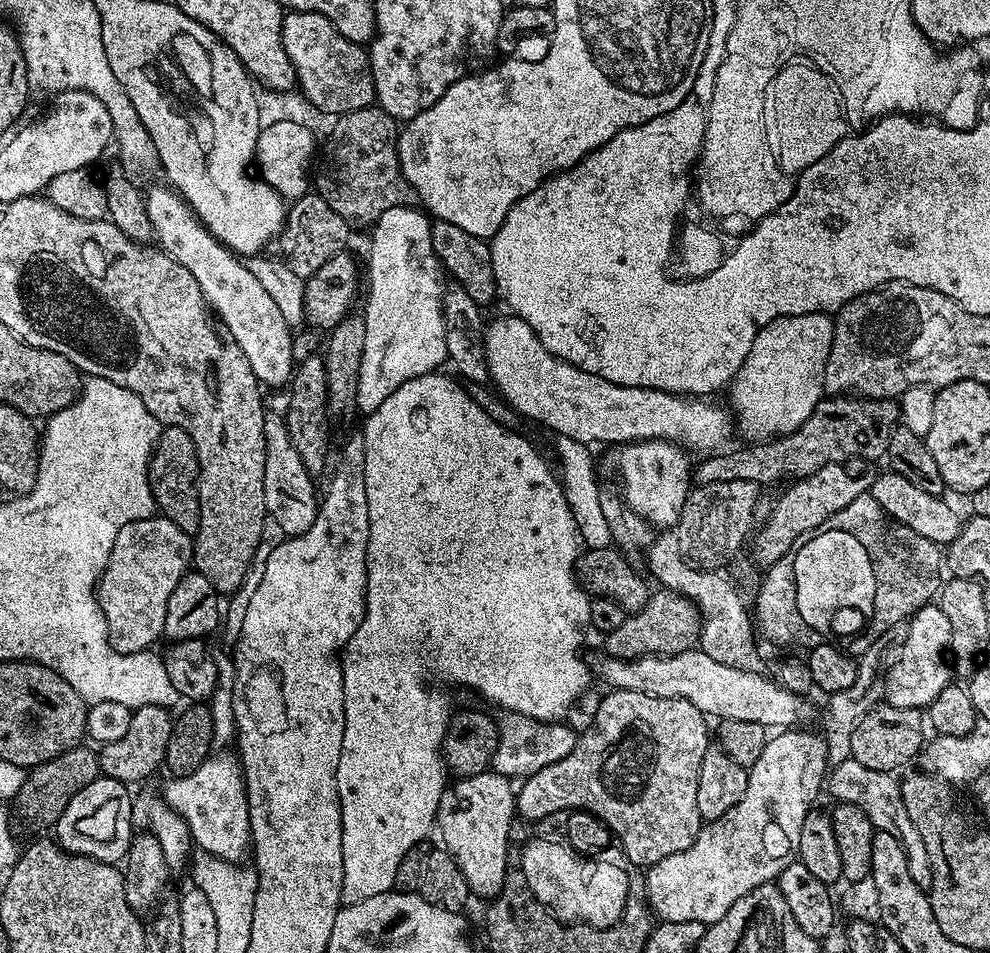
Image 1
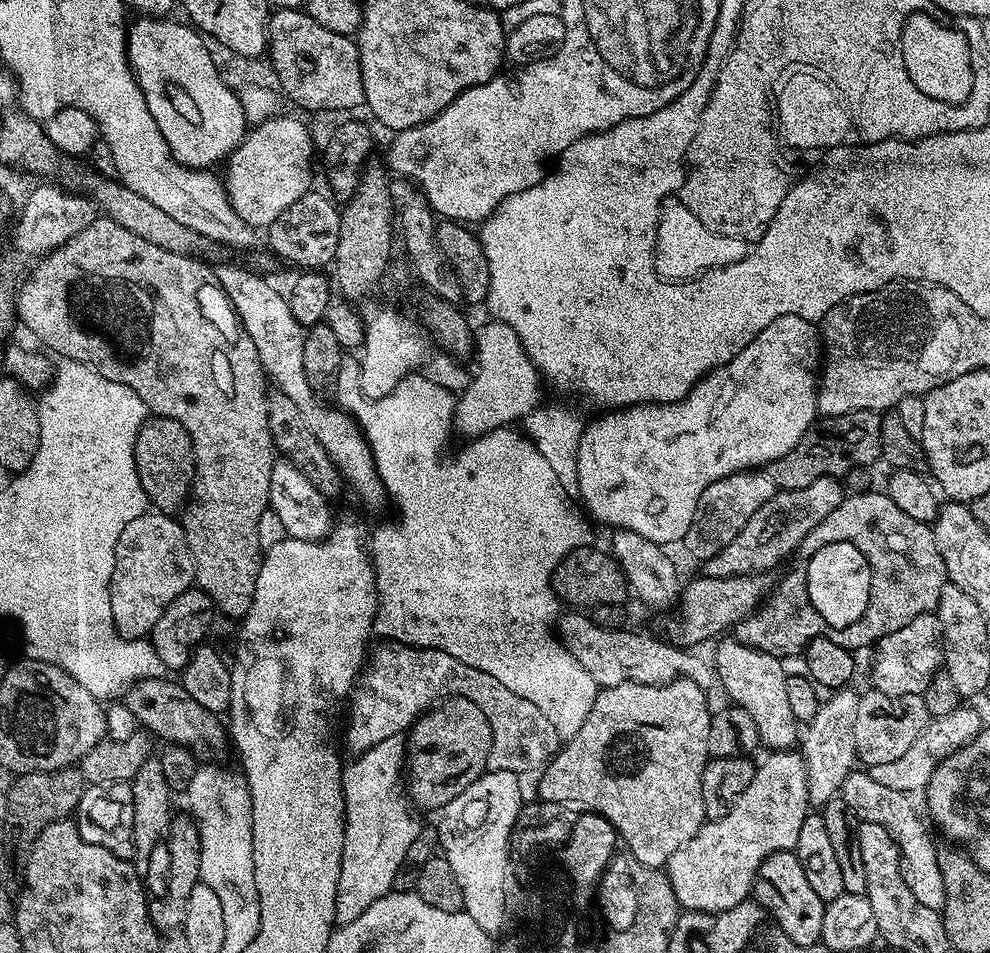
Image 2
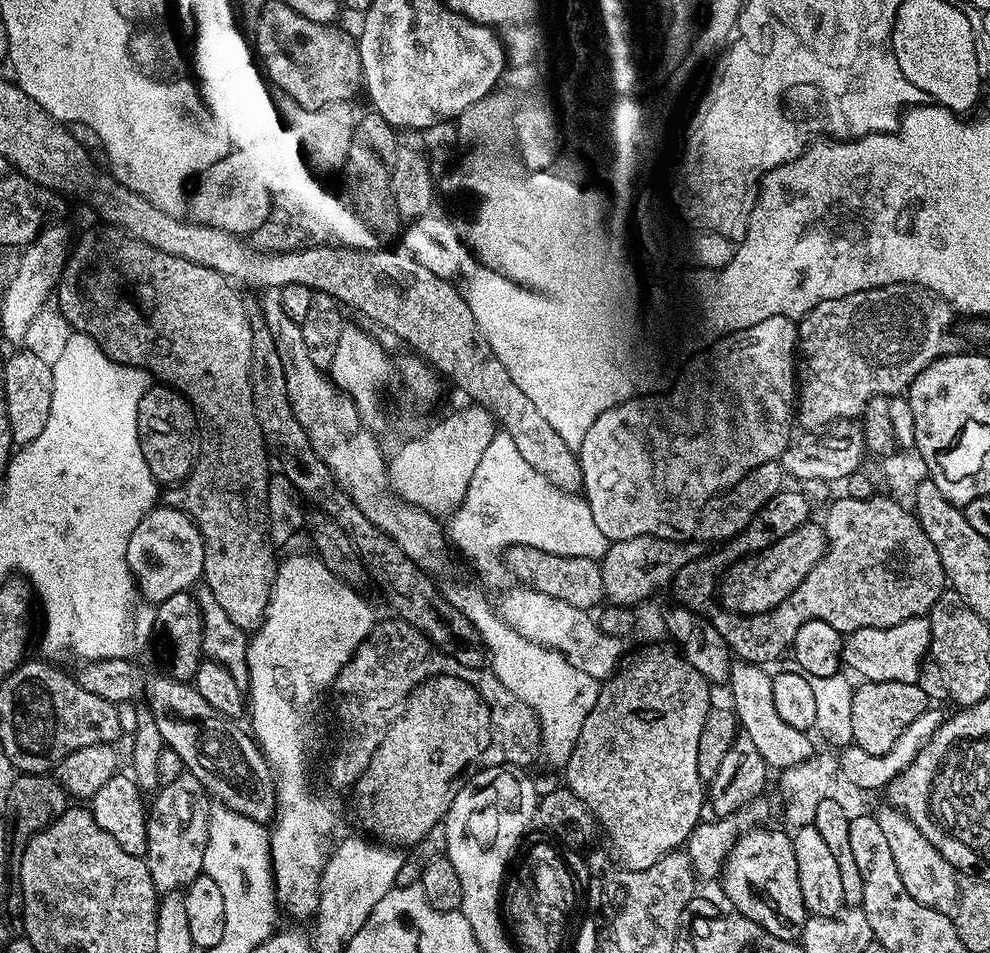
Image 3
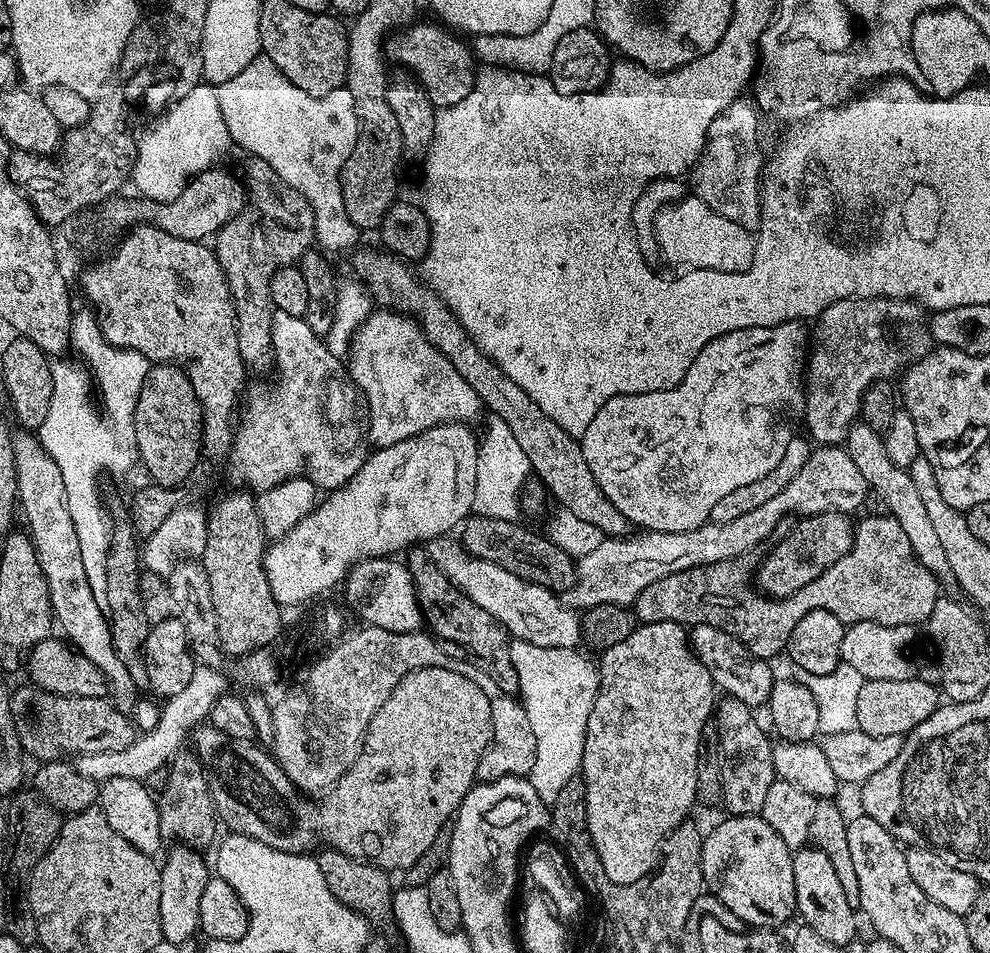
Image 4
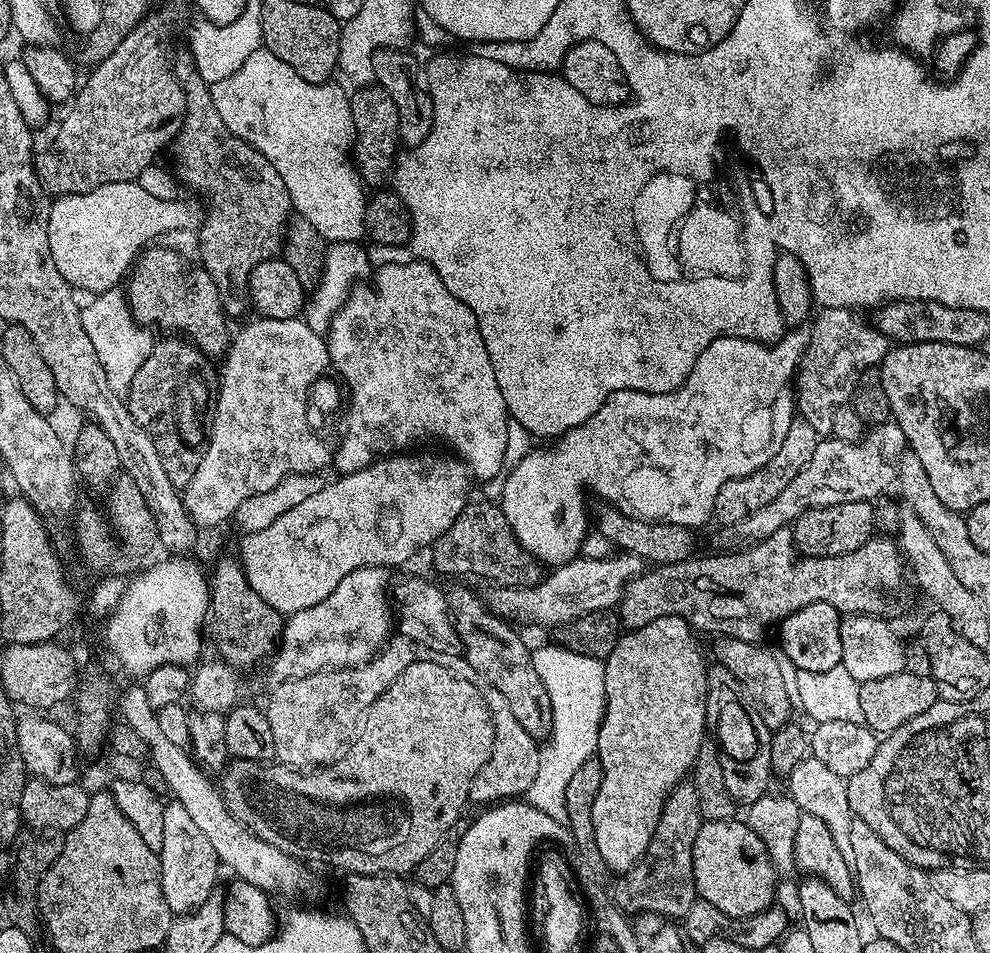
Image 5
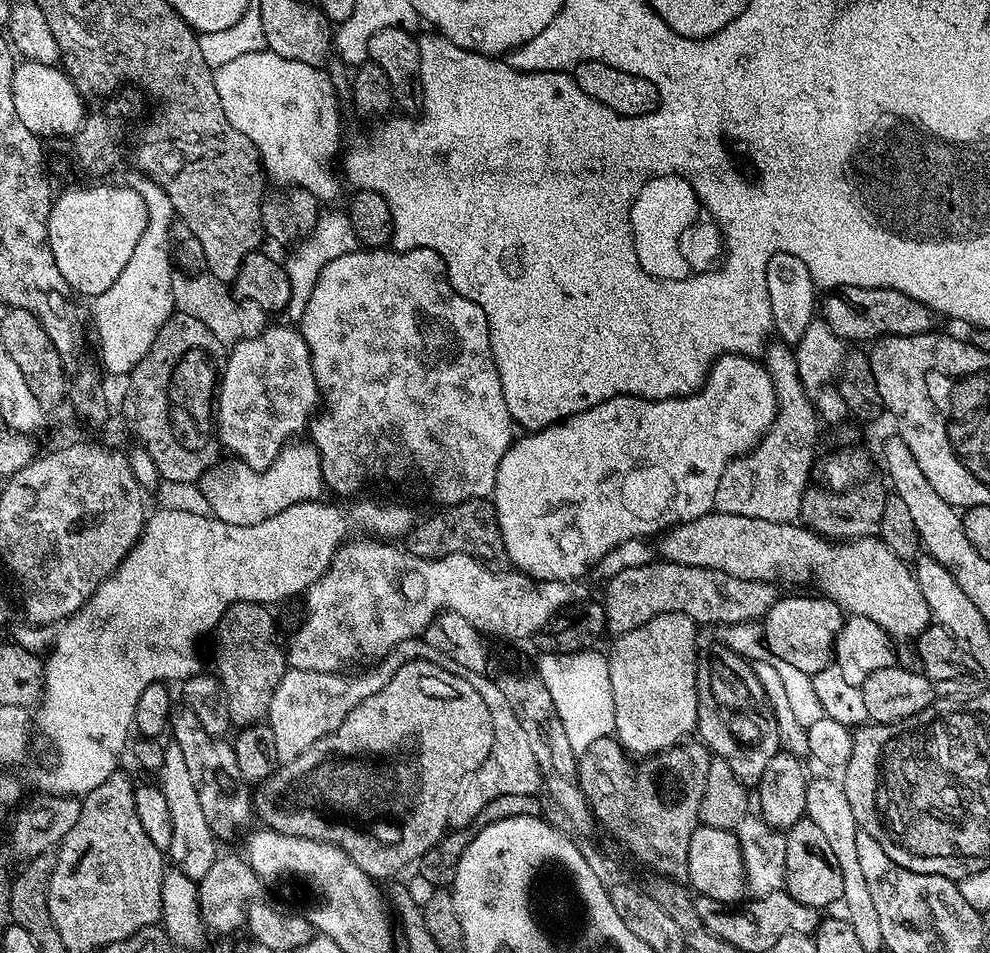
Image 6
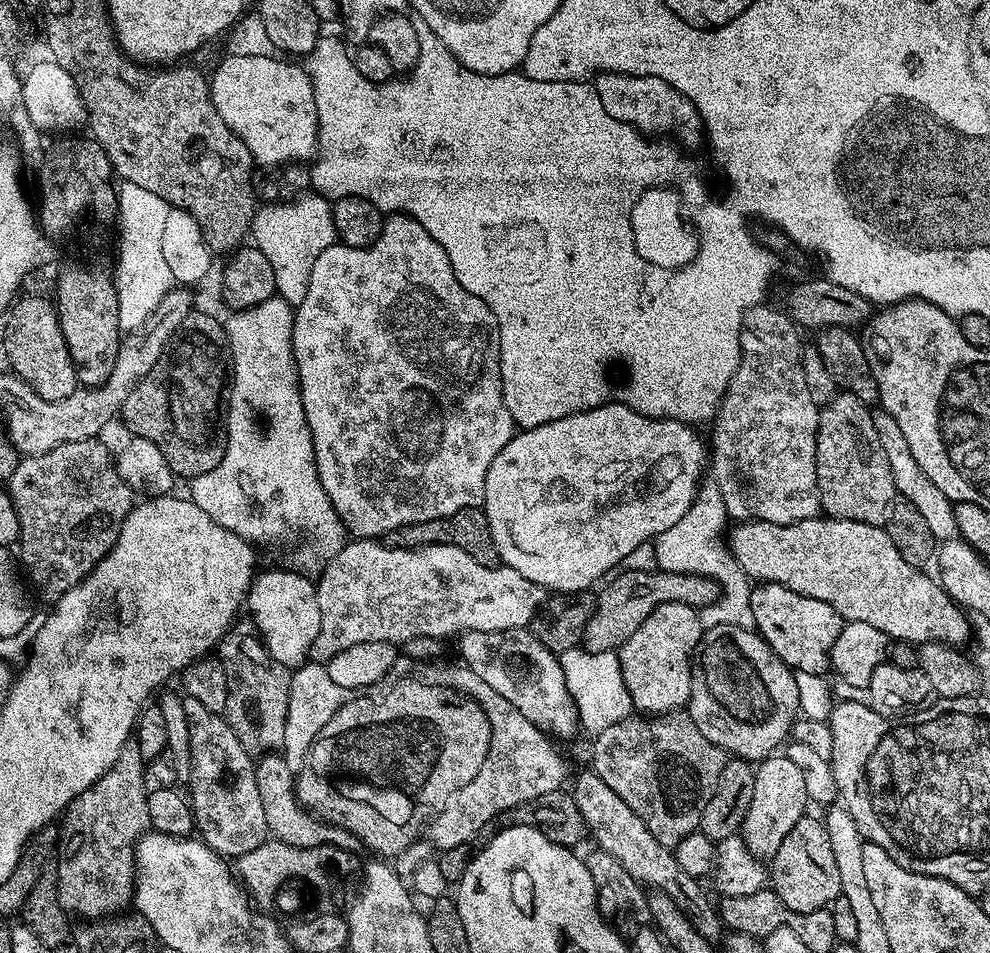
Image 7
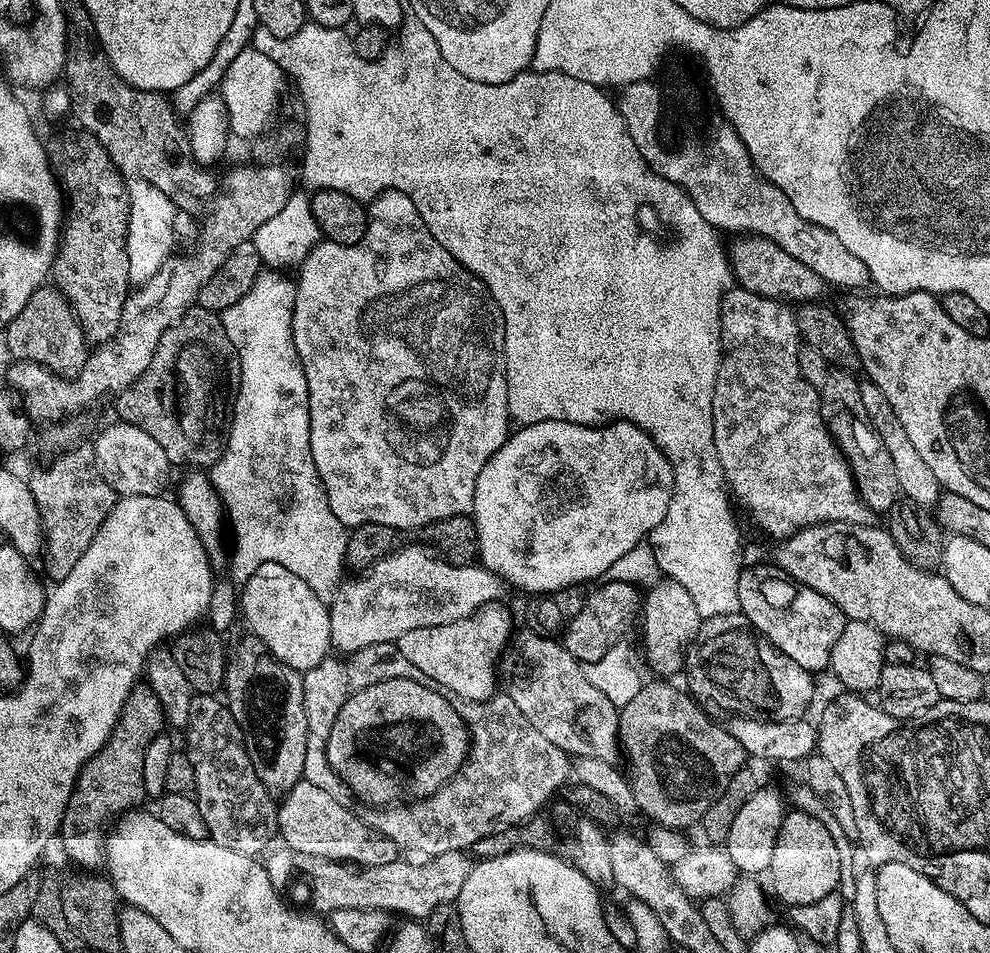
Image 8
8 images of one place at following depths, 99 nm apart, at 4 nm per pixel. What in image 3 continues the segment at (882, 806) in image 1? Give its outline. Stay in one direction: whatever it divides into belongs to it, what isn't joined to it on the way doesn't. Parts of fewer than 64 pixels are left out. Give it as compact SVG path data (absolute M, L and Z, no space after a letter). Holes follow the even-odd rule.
M891 806L883 807L875 809L874 815L890 845L890 854L894 854L894 866L898 866L898 878L902 878L902 886L906 886L910 898L922 902L922 906L930 906L930 910L952 916L960 901L962 887L956 868L950 866L950 862L946 862L946 858L942 858L942 854L938 854L934 846L930 846L922 830L918 830L918 826L914 826L914 822L910 822L903 812Z

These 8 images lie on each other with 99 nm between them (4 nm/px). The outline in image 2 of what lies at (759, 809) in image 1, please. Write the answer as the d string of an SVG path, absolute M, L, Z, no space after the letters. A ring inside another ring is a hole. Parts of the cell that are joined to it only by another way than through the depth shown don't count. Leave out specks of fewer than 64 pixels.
M772 750L767 755L764 761L756 764L754 782L750 782L750 786L746 786L742 793L742 798L738 798L738 802L730 806L730 814L726 814L726 818L708 820L700 827L698 834L694 834L694 838L686 842L686 846L670 854L666 871L681 909L719 914L738 906L749 899L756 882L756 874L766 857L773 856L776 852L795 849L798 834L802 831L802 822L810 814L808 767L803 755L796 750Z

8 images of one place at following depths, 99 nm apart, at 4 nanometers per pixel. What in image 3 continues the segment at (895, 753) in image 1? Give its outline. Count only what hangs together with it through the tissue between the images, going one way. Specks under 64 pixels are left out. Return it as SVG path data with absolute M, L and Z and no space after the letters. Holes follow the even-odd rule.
M864 682L853 694L853 738L855 747L866 750L866 754L886 754L902 738L902 734L923 712L927 712L930 702L922 694L919 683L906 682Z

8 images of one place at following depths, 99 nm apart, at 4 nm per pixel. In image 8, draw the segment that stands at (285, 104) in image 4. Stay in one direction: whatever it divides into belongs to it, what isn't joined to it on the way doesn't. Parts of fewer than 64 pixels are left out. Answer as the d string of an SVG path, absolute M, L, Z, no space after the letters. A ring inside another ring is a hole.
M249 46L238 54L238 58L226 67L225 76L218 87L218 95L229 112L229 126L233 137L241 136L252 142L263 137L277 123L276 111L280 108L284 82L286 75L278 64L255 48Z

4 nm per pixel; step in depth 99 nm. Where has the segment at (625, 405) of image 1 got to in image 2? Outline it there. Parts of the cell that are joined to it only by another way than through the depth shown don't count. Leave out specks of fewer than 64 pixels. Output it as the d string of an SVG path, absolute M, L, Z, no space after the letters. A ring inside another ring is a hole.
M489 319L489 324L474 332L474 357L477 364L469 386L459 393L454 404L454 428L464 438L484 436L493 428L512 426L541 407L540 384L542 377L534 362L526 354L518 334L501 320Z

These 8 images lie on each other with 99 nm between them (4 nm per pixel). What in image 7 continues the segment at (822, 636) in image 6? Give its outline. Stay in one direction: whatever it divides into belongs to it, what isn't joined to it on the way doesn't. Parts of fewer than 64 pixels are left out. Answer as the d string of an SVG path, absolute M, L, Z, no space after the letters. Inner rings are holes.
M757 583L751 589L750 610L754 612L755 631L778 654L793 672L824 676L832 666L834 638L843 630L845 621L832 604L818 602L781 584Z

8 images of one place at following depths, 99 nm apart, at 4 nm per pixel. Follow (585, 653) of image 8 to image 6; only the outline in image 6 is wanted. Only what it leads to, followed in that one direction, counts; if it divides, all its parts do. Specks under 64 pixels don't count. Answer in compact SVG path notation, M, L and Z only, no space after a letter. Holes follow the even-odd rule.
M659 563L634 566L606 580L602 603L609 633L638 630L638 626L646 626L650 618L671 612L686 614L700 626L760 622L778 599L777 585L766 580L743 580L702 566Z

